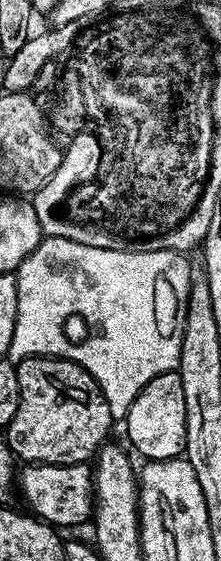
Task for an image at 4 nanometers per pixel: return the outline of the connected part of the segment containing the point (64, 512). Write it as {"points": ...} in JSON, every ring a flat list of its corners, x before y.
{"points":[[38,463,23,468,25,471,18,475,18,487,24,494,24,499,29,503,31,514,35,518,57,528,76,527,93,518,94,515,94,471,88,463,71,463,59,467,56,463]]}

